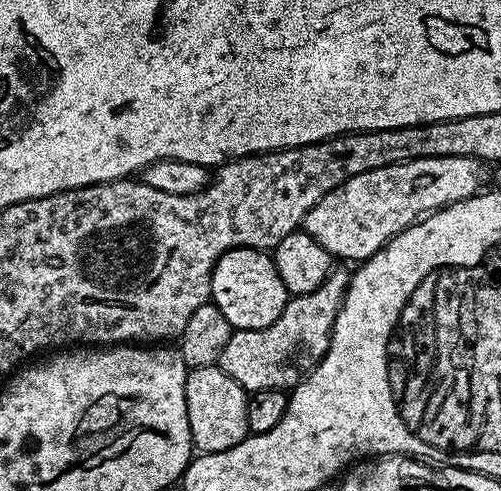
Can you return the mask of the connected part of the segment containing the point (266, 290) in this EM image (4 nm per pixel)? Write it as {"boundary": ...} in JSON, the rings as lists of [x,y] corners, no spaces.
{"boundary":[[[233,249],[221,257],[212,271],[209,300],[224,311],[224,319],[228,319],[231,330],[263,329],[280,319],[288,294],[284,279],[280,279],[280,271],[276,271],[274,258],[269,252]]]}

